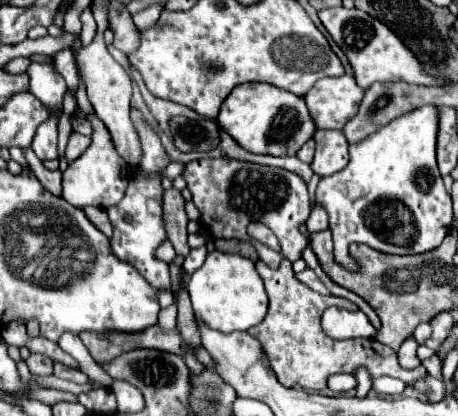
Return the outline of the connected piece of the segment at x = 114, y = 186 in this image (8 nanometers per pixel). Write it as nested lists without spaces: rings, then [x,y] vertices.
[[[79,74],[78,88],[75,93],[77,105],[81,105],[81,109],[85,109],[89,123],[93,125],[95,133],[91,137],[91,145],[89,149],[73,163],[69,163],[69,167],[63,171],[63,195],[73,207],[87,207],[87,205],[95,205],[101,209],[107,209],[115,203],[119,203],[125,195],[127,183],[129,183],[129,165],[117,155],[113,143],[111,143],[111,135],[107,131],[107,127],[103,125],[103,121],[97,119],[95,111],[91,109],[91,103],[87,99],[86,85]]]

